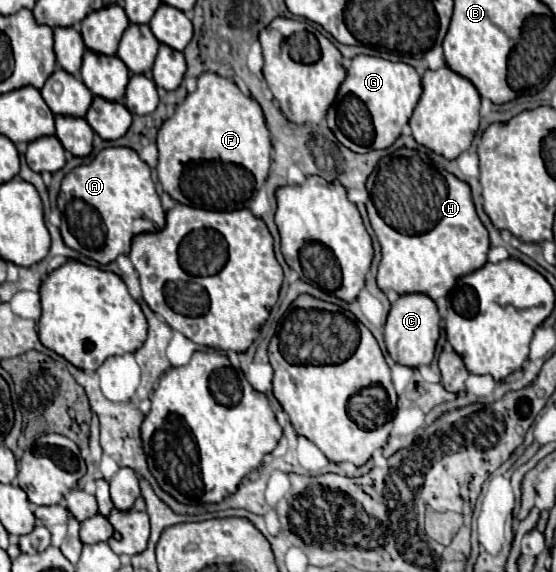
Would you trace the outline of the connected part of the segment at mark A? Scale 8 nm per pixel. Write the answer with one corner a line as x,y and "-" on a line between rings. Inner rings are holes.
127,147
103,149
93,163
73,169
61,183
57,207
65,215
69,233
77,241
75,251
97,265
109,265
119,255
127,255
135,235
155,233
165,227
165,213
151,179
151,169

